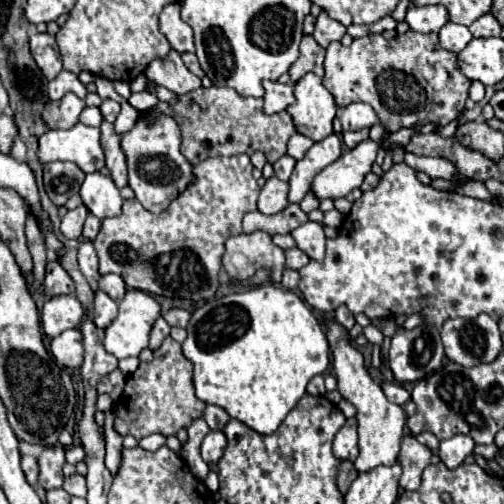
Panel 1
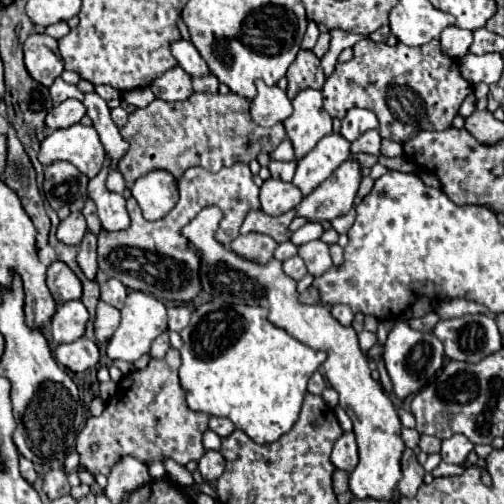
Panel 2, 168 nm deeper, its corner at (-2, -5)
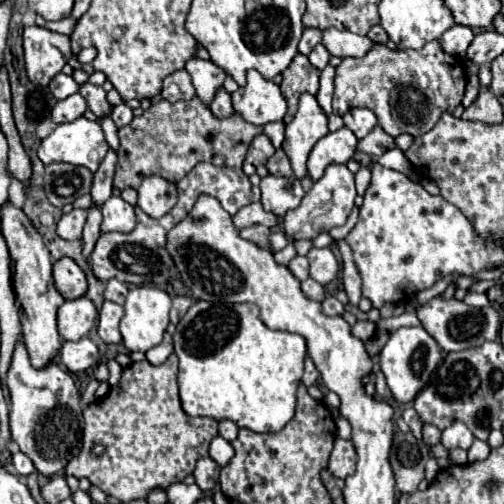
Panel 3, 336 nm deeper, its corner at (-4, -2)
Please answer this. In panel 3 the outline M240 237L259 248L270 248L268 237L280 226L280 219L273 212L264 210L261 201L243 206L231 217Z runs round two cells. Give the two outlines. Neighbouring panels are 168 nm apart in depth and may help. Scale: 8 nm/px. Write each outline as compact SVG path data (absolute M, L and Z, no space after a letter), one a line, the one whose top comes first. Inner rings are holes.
M261 201L243 206L231 218L237 230L249 228L249 226L255 224L268 226L272 230L280 226L279 217L273 214L273 212L264 210Z
M255 224L249 226L249 228L239 230L239 235L244 240L256 244L259 248L269 249L270 243L268 243L268 237L270 237L271 231L272 229L268 228L268 226Z

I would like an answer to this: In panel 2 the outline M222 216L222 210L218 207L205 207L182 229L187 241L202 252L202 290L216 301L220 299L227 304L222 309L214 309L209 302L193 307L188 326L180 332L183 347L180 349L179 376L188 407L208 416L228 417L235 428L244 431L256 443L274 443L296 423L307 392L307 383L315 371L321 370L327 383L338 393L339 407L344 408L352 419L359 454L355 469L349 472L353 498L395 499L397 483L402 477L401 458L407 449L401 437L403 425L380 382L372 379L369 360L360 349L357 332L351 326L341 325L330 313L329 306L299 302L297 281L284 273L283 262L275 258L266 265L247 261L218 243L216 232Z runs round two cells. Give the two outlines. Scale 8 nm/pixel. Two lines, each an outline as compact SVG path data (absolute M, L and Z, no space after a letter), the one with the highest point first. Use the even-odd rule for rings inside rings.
M216 206L202 209L188 225L182 229L183 236L191 245L202 252L202 263L200 266L200 284L206 294L211 295L218 301L232 306L236 304L261 305L268 309L268 320L276 327L285 329L292 337L301 343L309 345L310 348L323 349L327 353L327 359L322 365L327 383L337 391L339 396L339 407L344 408L352 419L353 432L356 437L359 461L355 469L349 472L349 487L353 493L353 498L363 499L373 497L373 499L389 500L395 499L397 493L397 483L402 477L401 458L404 450L407 449L401 437L403 425L400 421L399 413L392 404L387 394L385 394L379 381L372 379L371 370L368 366L367 355L362 352L359 346L357 332L350 326L344 327L330 313L329 306L323 304L302 304L299 302L297 293L297 281L284 273L283 262L272 258L268 264L261 265L257 262L247 261L246 258L238 256L227 246L218 243L216 238L217 227L222 220L222 210Z
M208 302L193 307L188 326L180 332L183 347L179 376L188 407L208 416L228 417L235 428L259 444L274 443L292 429L302 408L307 383L327 359L325 350L301 343L268 320L268 314L268 309L261 305L236 304L214 309Z

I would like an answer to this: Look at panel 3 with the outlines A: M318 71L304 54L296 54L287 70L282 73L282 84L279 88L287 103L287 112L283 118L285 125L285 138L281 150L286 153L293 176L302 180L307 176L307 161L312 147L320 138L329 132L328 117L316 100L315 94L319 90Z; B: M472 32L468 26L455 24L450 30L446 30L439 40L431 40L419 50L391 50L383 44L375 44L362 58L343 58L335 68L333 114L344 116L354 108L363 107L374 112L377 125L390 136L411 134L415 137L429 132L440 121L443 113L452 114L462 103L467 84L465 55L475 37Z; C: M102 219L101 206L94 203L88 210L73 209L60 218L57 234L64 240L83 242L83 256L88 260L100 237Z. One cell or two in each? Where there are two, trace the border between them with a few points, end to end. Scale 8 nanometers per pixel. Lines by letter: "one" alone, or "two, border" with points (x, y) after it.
A: two, border (314, 95), (304, 92), (298, 98), (297, 109), (293, 118), (285, 125)
B: two, border (439, 40), (439, 45), (447, 53), (464, 59)
C: two, border (87, 210), (83, 226), (81, 241)

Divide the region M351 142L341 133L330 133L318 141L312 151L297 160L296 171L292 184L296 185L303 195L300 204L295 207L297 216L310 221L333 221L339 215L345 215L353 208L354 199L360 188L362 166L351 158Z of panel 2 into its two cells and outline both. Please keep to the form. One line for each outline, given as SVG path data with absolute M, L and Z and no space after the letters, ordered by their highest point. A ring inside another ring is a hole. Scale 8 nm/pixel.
M333 132L322 137L312 151L297 160L292 184L300 189L303 197L310 195L344 161L351 158L350 146L351 142L341 133Z
M356 159L344 161L328 179L318 185L310 195L302 198L295 207L297 216L310 221L333 221L353 208L354 199L360 188L362 166Z

